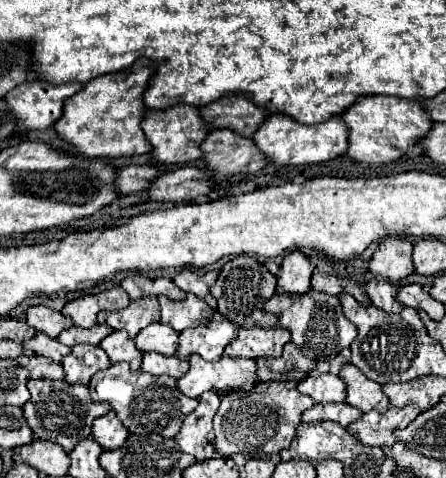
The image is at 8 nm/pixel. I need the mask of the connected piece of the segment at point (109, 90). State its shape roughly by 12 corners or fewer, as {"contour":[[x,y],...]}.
{"contour":[[153,65],[65,99],[57,137],[87,159],[149,153],[139,127]]}

